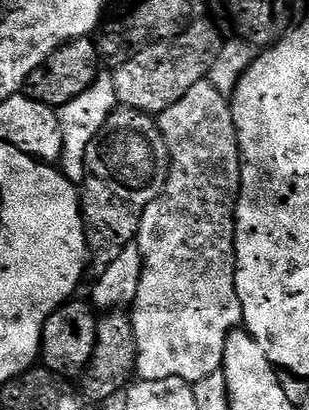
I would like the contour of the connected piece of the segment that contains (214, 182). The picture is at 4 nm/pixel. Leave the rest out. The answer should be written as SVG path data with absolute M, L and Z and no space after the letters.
M204 81L193 85L177 105L169 105L169 109L158 112L157 122L161 133L167 139L167 147L171 151L171 168L167 184L163 192L151 202L149 209L141 217L141 225L137 236L139 256L143 258L143 265L139 272L139 287L135 291L133 308L135 307L133 322L135 325L135 342L138 345L139 357L135 367L135 375L142 381L165 381L166 379L184 379L186 383L194 385L209 373L217 373L223 365L225 347L231 336L243 323L243 306L237 293L235 284L235 210L239 204L239 186L241 185L241 169L243 158L239 152L239 133L235 127L234 113L231 111L231 99L224 92L219 91L211 81Z

